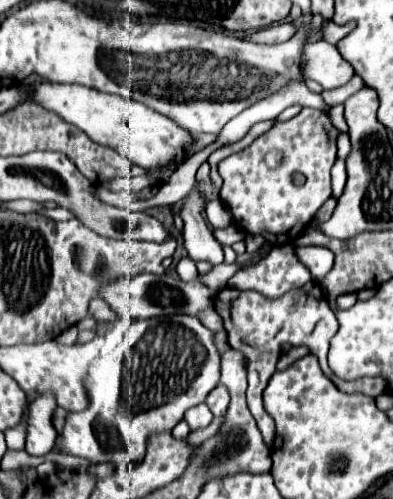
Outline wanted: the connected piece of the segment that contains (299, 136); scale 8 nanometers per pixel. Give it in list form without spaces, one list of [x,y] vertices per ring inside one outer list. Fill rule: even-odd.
[[[303,108],[291,120],[277,122],[249,148],[221,160],[217,164],[223,178],[221,200],[233,216],[233,224],[241,232],[263,236],[273,246],[295,242],[331,196],[329,170],[337,160],[337,134],[327,112]],[[269,154],[273,154],[273,164]],[[293,172],[305,174],[307,184],[295,186],[291,182]]]

